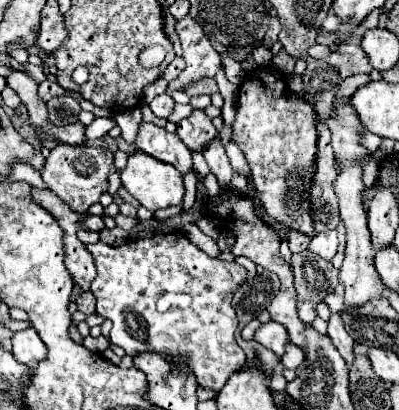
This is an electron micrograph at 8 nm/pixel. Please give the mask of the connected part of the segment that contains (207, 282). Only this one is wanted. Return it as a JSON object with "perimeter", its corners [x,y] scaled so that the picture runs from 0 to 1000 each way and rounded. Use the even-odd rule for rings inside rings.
{"perimeter":[[[456,566],[321,585],[301,600],[241,590],[216,595],[216,610],[236,624],[246,654],[246,673],[236,678],[226,712],[241,727],[241,761],[286,790],[276,805],[276,834],[286,844],[301,844],[321,868],[341,868],[366,854],[461,868],[476,883],[496,937],[531,946],[536,956],[551,956],[566,927],[617,893],[617,863],[586,829],[596,780],[576,741],[581,712],[591,712],[617,678],[617,659],[607,649],[516,624]]]}

